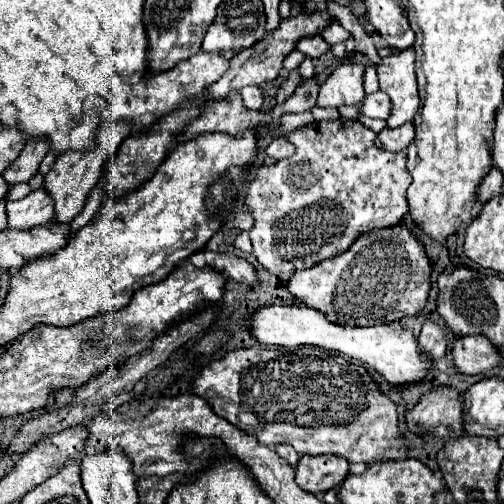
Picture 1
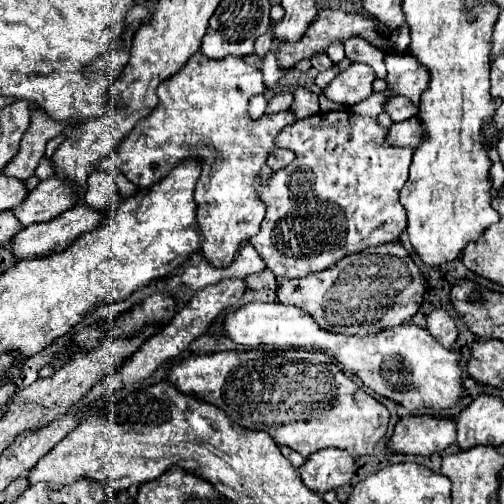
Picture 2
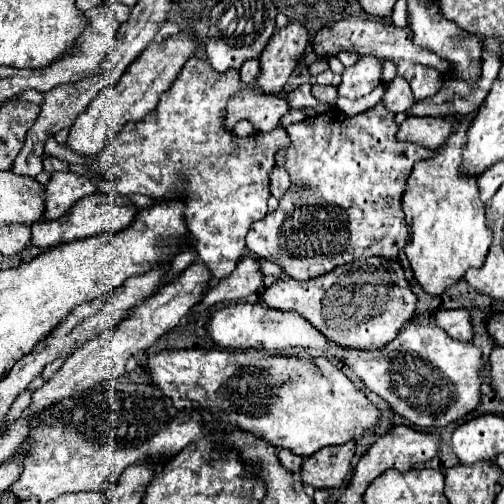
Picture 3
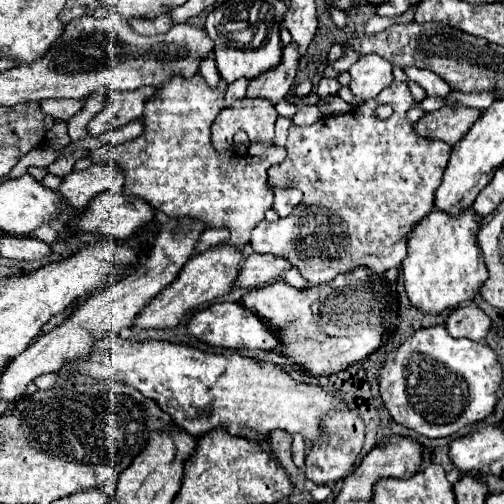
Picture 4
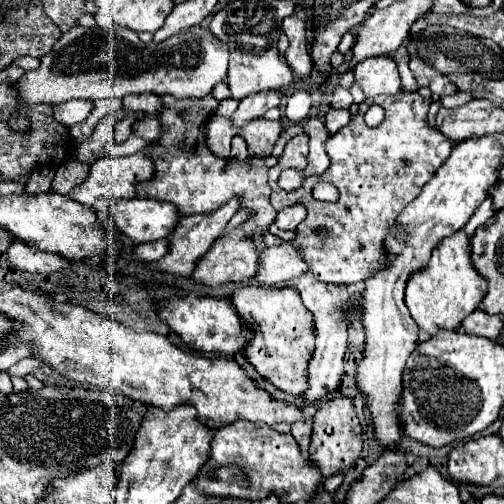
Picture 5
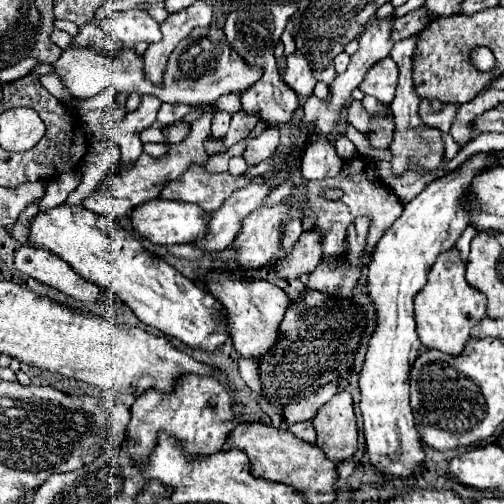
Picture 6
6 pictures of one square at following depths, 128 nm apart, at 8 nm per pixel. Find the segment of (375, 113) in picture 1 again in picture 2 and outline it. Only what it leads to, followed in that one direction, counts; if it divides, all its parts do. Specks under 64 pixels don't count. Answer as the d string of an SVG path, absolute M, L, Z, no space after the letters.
M396 96L396 98L388 100L386 112L394 118L394 122L402 122L402 120L408 120L408 118L416 116L416 112L420 112L420 108L410 104L410 100L406 96Z

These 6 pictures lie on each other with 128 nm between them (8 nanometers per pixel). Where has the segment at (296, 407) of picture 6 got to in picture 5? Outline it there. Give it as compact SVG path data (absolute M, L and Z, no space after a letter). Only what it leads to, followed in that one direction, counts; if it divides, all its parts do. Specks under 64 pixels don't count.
M310 272L302 274L296 280L296 288L304 300L304 306L314 314L314 332L316 332L316 348L312 360L308 364L308 388L302 398L308 404L318 402L336 390L340 376L344 372L344 352L346 352L346 308L350 300L350 290L344 284L324 284L318 282Z

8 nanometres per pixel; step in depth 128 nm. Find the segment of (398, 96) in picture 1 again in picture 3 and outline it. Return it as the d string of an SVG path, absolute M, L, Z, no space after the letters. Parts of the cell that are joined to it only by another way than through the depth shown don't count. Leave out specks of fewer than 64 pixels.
M400 62L398 64L398 76L406 78L410 82L416 100L424 100L442 88L442 84L440 84L442 74L440 72L436 72L428 66L414 64L414 62Z

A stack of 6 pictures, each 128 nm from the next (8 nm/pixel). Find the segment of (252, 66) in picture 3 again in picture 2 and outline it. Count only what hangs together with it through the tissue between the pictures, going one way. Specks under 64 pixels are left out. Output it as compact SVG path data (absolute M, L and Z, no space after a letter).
M268 30L262 38L258 38L256 40L256 44L254 44L254 54L258 56L258 58L264 58L266 54L268 54L268 50L272 48L272 30Z

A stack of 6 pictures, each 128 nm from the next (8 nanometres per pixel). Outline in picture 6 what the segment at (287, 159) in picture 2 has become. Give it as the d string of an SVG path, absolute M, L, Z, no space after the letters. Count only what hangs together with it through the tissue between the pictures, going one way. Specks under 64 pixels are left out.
M292 218L288 224L286 224L286 230L284 230L284 236L282 236L282 248L284 252L290 252L292 250L292 244L296 244L296 240L300 238L302 234L302 222L298 218Z

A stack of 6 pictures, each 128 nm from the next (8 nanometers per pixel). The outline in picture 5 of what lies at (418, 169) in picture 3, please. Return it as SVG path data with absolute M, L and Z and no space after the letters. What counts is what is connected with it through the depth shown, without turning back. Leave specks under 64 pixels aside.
M458 230L448 240L442 240L438 248L434 248L432 258L426 270L416 272L406 286L406 306L418 324L428 336L434 336L440 330L456 330L462 320L478 310L480 302L486 296L486 280L474 270L470 262L470 240L464 230Z

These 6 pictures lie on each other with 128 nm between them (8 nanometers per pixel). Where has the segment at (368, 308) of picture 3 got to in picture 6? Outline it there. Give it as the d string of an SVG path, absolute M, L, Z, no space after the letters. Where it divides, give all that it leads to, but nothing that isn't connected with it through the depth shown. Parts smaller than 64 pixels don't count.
M222 268L208 272L204 276L204 284L206 284L208 292L216 300L220 300L220 304L226 312L228 332L230 332L230 338L232 338L238 354L254 358L254 360L268 356L272 350L272 344L276 344L280 340L278 326L280 326L280 320L286 312L286 306L292 302L286 296L286 292L266 280L248 278L248 276L242 278L236 272L228 272Z

